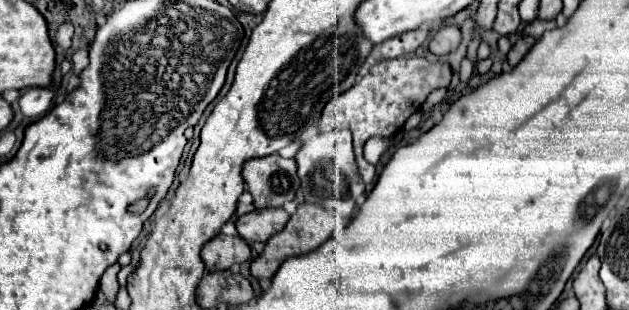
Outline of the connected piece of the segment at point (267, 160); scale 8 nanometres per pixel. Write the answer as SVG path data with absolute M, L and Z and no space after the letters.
M279 154L247 160L243 164L243 178L257 210L283 206L295 198L299 188L295 160L281 158Z

